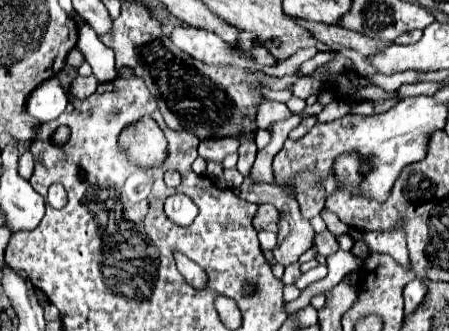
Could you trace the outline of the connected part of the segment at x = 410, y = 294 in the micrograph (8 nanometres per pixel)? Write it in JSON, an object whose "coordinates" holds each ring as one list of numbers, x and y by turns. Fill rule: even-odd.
{"coordinates":[[415,279,415,281,411,281,411,283,405,285,403,299,405,299,405,311,407,311,407,315,417,309,417,305,423,301,425,293,427,293,427,289,425,289,425,285,419,279]]}

